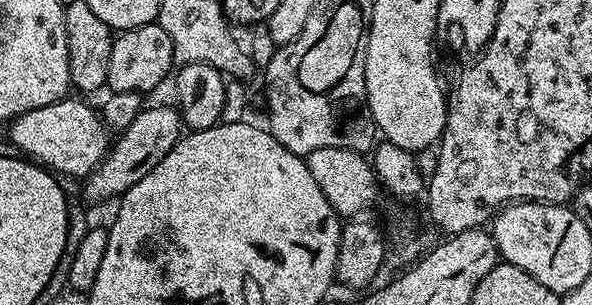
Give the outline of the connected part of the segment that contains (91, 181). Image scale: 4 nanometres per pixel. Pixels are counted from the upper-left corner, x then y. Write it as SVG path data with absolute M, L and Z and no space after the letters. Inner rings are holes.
M172 104L169 105L142 108L141 113L135 115L131 127L124 129L110 144L108 153L97 164L97 168L84 178L85 193L91 200L101 201L104 197L116 198L118 195L124 195L128 189L135 187L135 183L139 183L139 179L143 179L143 175L147 175L147 171L151 171L151 167L155 167L155 163L165 158L167 151L171 151L171 147L175 147L177 141L181 140L181 114Z

